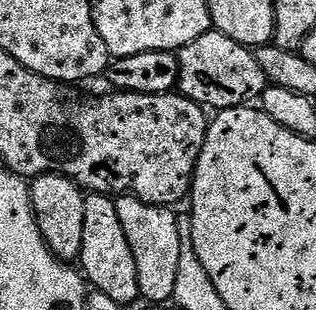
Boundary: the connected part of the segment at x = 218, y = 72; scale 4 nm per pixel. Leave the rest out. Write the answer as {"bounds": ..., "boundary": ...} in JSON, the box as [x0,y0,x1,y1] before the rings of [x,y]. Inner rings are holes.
{"bounds":[176,31,268,111],"boundary":[[[211,31],[200,35],[192,43],[188,43],[183,49],[177,50],[176,56],[179,63],[179,77],[177,83],[177,92],[182,96],[192,99],[210,111],[219,109],[236,109],[249,106],[257,102],[265,89],[268,87],[264,67],[260,67],[258,54],[251,46],[236,43],[236,39],[228,39],[228,35]]]}

